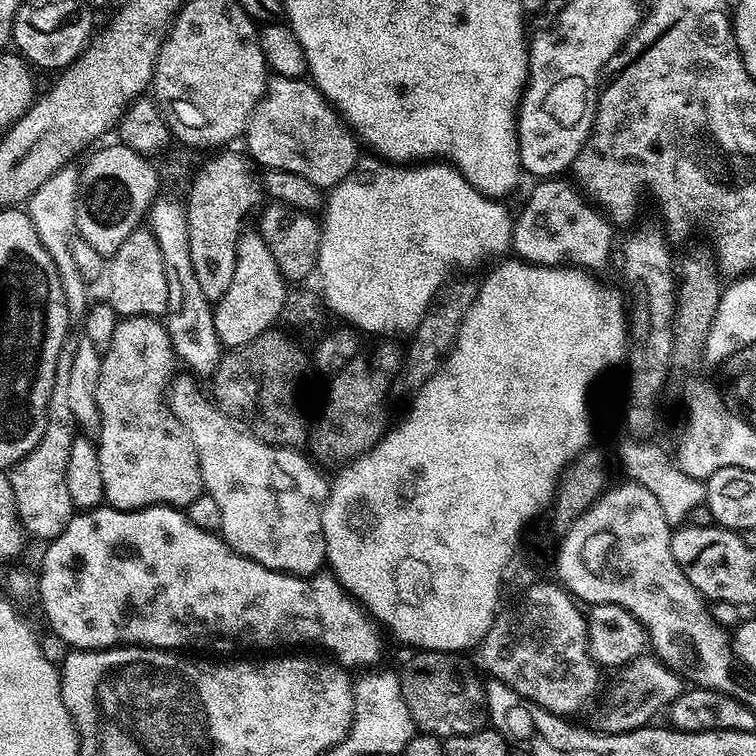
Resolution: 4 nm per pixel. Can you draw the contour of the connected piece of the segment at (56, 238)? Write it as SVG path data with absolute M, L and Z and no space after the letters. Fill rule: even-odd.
M65 166L59 172L55 172L49 180L42 182L42 186L38 186L38 190L26 202L28 217L34 222L34 230L38 230L38 238L42 238L42 246L46 246L46 254L50 254L58 270L68 311L72 314L83 313L86 308L86 303L84 304L86 281L82 278L82 274L78 274L78 266L74 266L74 258L70 254L70 242L76 232L77 183L77 169Z

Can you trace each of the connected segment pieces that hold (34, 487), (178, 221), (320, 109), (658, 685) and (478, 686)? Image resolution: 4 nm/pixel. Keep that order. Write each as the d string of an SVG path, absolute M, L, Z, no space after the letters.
M69 338L64 341L58 354L52 401L48 403L48 425L44 428L38 446L30 450L30 454L26 454L10 470L20 527L29 537L37 536L43 542L51 542L58 534L62 534L62 530L72 521L74 515L70 493L66 490L66 462L70 462L70 446L74 446L78 429L66 395L66 381L70 378L70 366L74 362L76 345L77 341Z
M163 198L157 199L148 210L146 224L162 250L162 266L166 266L166 327L175 359L179 363L181 360L193 377L211 377L220 364L222 345L214 330L213 305L206 298L206 294L202 294L198 277L194 274L194 262L190 262L190 234L185 205Z
M273 75L269 79L264 97L248 119L247 140L247 155L261 169L299 174L321 190L335 188L358 163L357 137L315 84L304 78Z
M652 654L636 657L624 667L615 669L613 676L616 677L604 692L604 705L596 712L595 727L604 734L627 734L635 728L651 725L655 721L652 719L659 712L661 715L686 688L685 681L665 661Z
M420 650L405 662L404 669L399 669L402 698L420 732L447 738L485 731L489 723L486 684L480 681L477 665L472 665L468 658L462 652Z

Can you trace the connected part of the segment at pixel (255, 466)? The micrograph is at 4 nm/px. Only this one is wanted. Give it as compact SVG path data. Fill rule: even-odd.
M177 375L171 381L166 399L178 422L182 422L194 442L200 473L204 479L204 492L214 498L214 502L218 502L222 510L220 532L224 543L233 552L266 566L271 572L286 572L290 576L305 578L319 573L326 564L322 509L328 501L329 481L324 481L323 474L316 472L317 465L307 455L300 456L304 454L290 448L276 448L273 444L259 440L217 408L211 399L205 396L204 400L199 386L196 385L199 383L189 375L183 375Z

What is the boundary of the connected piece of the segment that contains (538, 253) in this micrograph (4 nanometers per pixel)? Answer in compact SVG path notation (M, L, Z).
M544 178L528 196L524 209L514 220L512 248L519 259L529 264L567 262L572 266L604 264L612 244L613 225L599 208L593 206L564 178Z

